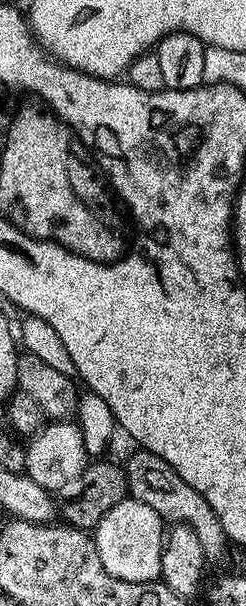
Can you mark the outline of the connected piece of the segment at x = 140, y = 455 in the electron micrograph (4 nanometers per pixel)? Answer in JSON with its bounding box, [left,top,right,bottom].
[123,450,227,562]

